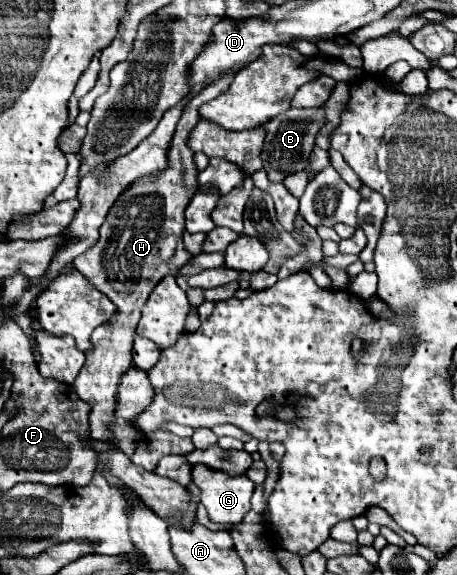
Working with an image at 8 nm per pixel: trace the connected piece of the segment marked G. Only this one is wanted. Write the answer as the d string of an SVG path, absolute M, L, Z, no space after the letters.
M195 464L191 478L201 490L201 504L207 508L209 520L235 526L249 512L249 500L255 484L243 476L227 476L203 464Z

